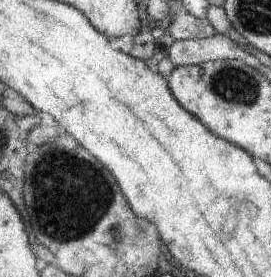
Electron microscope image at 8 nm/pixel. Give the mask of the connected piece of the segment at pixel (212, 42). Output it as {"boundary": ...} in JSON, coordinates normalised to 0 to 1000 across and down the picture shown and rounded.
{"boundary":[[[834,119],[738,144],[642,144],[609,181],[642,242],[786,217],[904,220],[919,206]]]}

